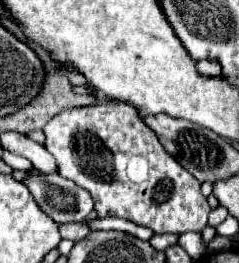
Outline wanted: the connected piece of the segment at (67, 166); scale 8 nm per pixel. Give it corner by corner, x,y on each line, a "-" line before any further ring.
100,103
88,107
72,107
64,109
60,115
50,119
44,125
46,143
44,147
54,155
58,173
66,179
72,179
76,185
84,187
94,199
94,211
98,217
122,217
136,225
148,227
154,233
186,233
186,231
202,231
208,221
210,205
206,197
200,193
200,183
190,175
156,139
156,133
144,123
144,119
136,113
134,107
126,103

